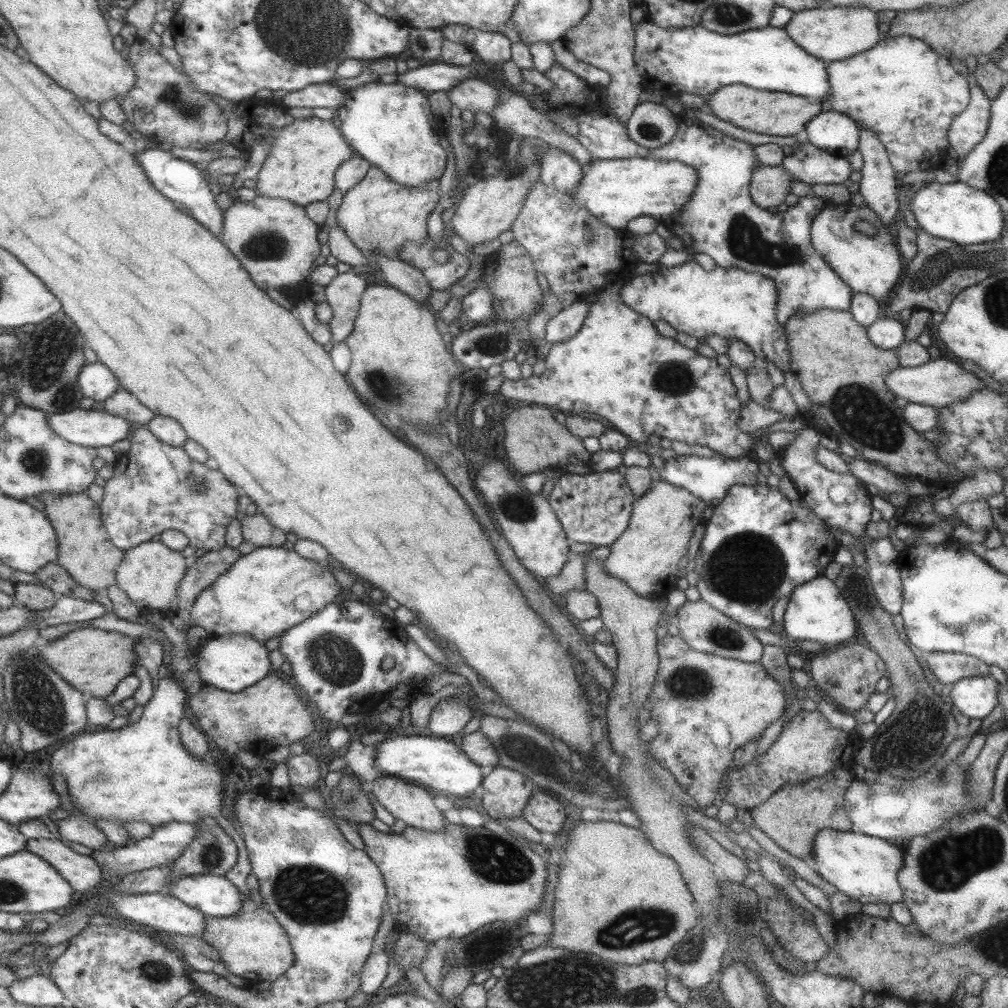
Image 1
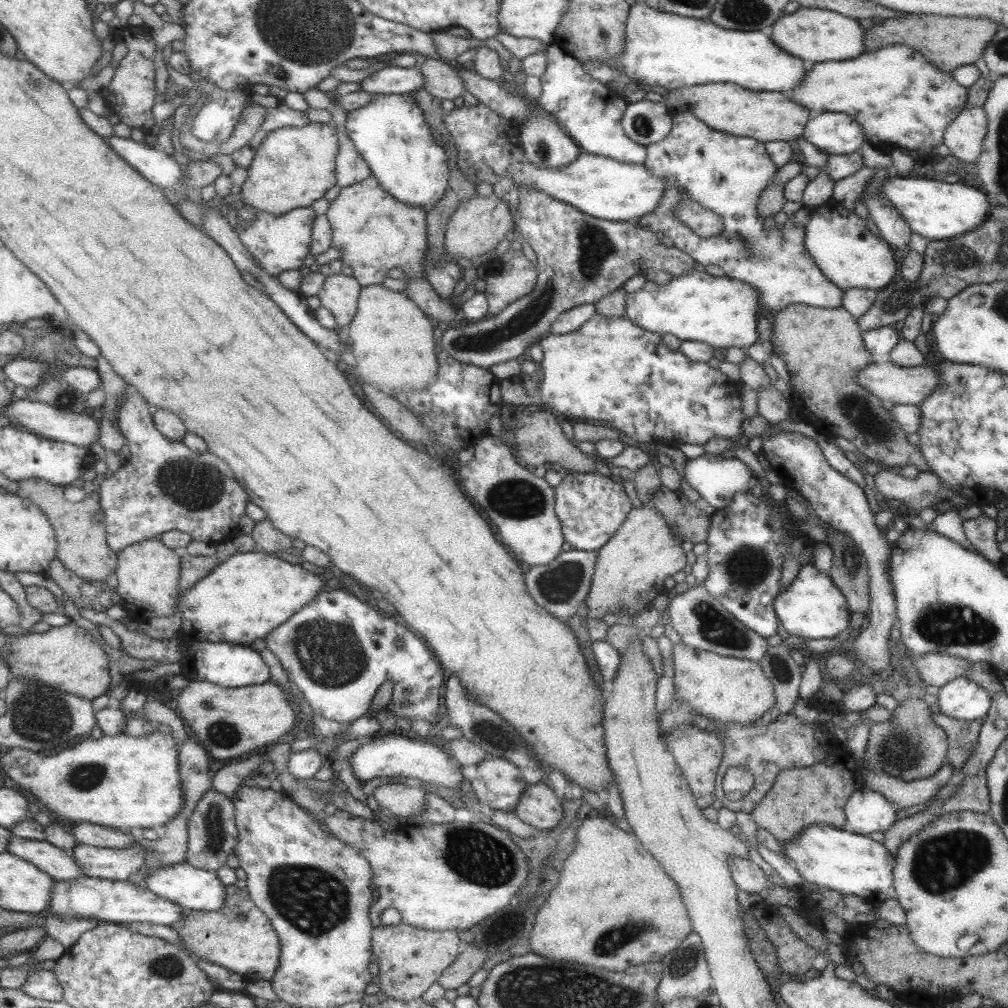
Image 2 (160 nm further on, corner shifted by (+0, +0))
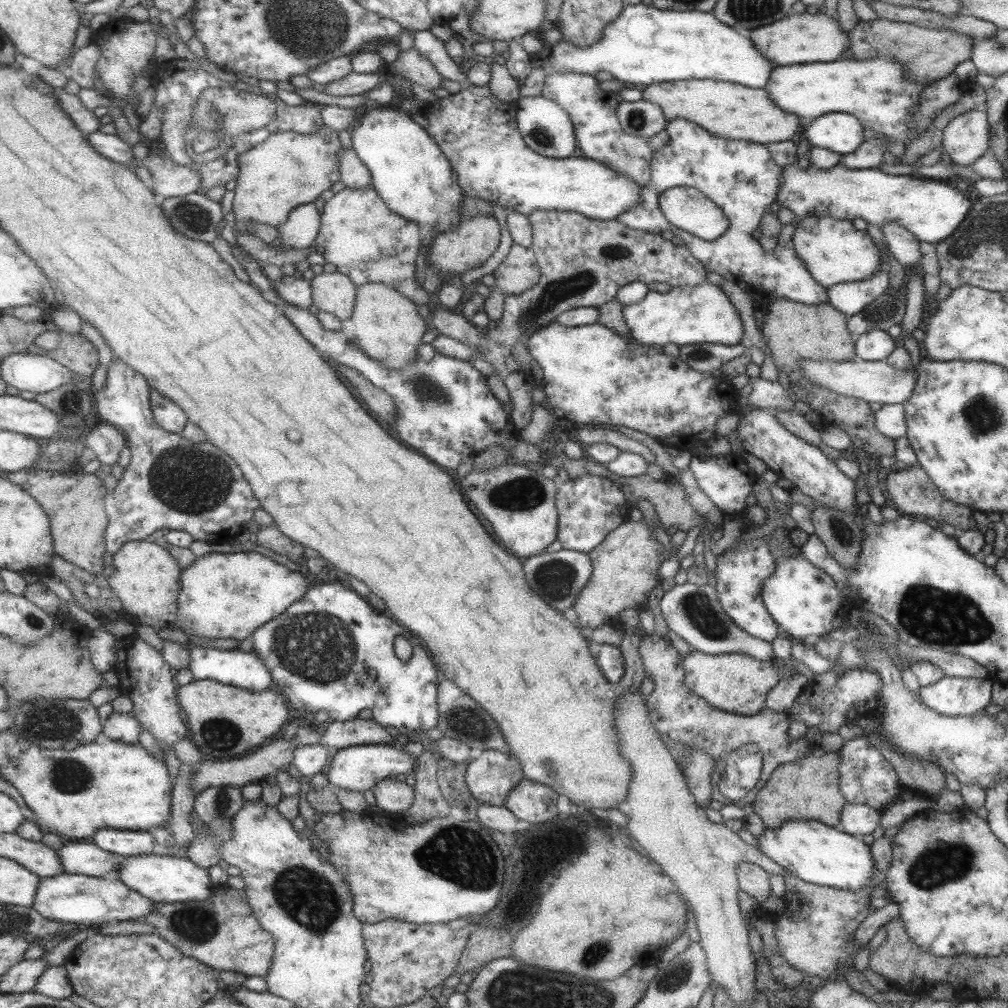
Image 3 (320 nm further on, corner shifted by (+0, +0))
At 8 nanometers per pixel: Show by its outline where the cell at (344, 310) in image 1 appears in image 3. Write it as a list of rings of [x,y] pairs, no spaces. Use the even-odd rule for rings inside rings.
[[[324,272],[309,280],[312,305],[320,312],[334,315],[339,321],[348,323],[354,306],[356,285],[340,272]]]

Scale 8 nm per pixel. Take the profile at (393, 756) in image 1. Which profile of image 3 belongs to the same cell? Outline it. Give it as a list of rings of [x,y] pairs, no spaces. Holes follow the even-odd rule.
[[[363,744],[346,746],[332,751],[329,770],[326,774],[329,785],[336,790],[345,789],[364,793],[381,779],[395,777],[397,774],[408,774],[414,770],[416,759],[403,753],[399,744]]]

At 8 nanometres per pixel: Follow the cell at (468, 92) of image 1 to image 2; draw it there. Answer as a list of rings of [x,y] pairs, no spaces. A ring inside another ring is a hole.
[[[429,57],[415,66],[424,80],[422,88],[435,98],[451,101],[466,91],[460,76],[447,61]]]

